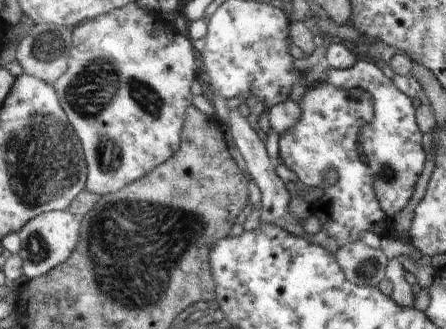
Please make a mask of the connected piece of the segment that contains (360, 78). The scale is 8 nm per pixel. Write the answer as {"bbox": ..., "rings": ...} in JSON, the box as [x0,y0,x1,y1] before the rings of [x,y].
{"bbox":[324,58,426,213],"rings":[[[361,58],[348,69],[334,69],[324,61],[328,76],[328,82],[332,85],[350,89],[360,88],[370,92],[373,99],[374,119],[366,124],[361,131],[361,146],[366,157],[370,160],[373,169],[374,185],[376,186],[378,201],[382,201],[382,209],[390,213],[398,213],[406,207],[414,193],[414,183],[418,181],[418,175],[422,173],[422,167],[426,163],[426,155],[422,149],[422,133],[416,120],[416,109],[409,95],[402,93],[381,70],[381,63],[368,58]]]}

